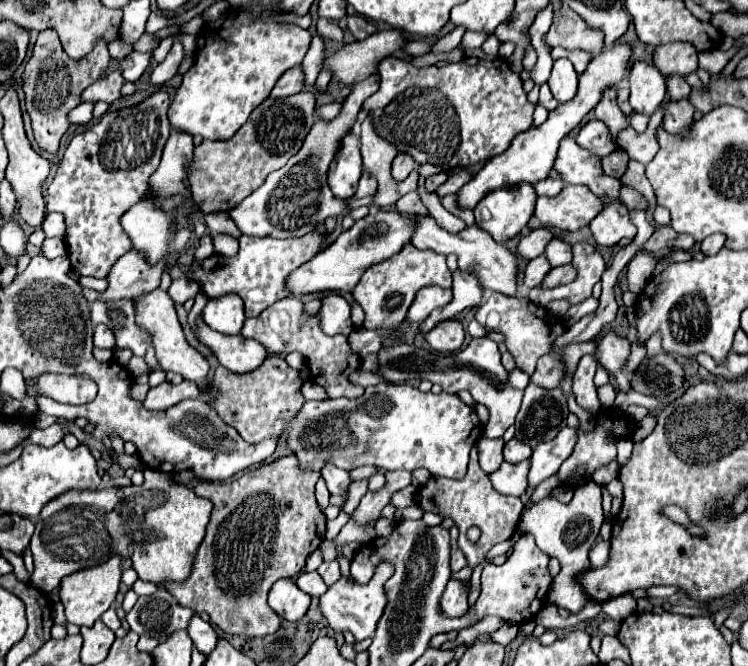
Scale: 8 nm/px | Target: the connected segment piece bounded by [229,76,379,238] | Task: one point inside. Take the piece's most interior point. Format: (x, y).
(294, 200)

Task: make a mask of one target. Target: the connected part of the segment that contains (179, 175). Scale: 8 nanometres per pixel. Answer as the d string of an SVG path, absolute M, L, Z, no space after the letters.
M173 128L165 144L161 164L157 172L151 176L151 194L155 194L155 198L169 198L175 194L185 194L185 198L189 198L183 180L189 176L185 164L191 160L191 154L193 136Z

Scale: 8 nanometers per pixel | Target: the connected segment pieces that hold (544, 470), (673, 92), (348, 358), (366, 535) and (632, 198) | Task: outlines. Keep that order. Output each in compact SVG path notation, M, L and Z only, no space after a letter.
M565 426L553 440L539 444L531 454L529 488L537 488L545 478L555 474L563 460L573 452L577 440L577 428Z
M669 76L667 78L667 90L669 90L671 100L681 100L681 98L689 96L691 86L685 82L683 76Z
M287 296L285 300L273 304L257 318L247 318L241 328L241 336L261 342L269 354L287 356L289 352L295 352L295 350L301 352L307 358L311 380L323 386L331 398L359 398L365 390L347 380L349 374L355 372L361 364L361 358L355 352L351 352L347 338L323 334L317 316L309 316L307 320L303 320L303 302L295 296Z
M349 520L349 522L341 528L339 536L335 538L337 550L341 550L341 546L347 544L347 542L365 544L365 542L373 540L373 538L375 538L375 528L373 528L375 522L377 522L377 520L371 520L371 522L367 522L367 524L359 524L359 522L355 522L355 520Z
M623 186L623 188L621 188L619 202L625 204L629 211L634 208L641 208L643 210L648 208L648 203L645 197L635 189L628 186Z

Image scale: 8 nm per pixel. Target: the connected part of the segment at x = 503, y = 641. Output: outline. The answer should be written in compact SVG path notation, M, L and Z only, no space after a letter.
M506 622L499 630L490 635L491 641L506 647L515 640L518 634L518 630L519 626L517 624Z

